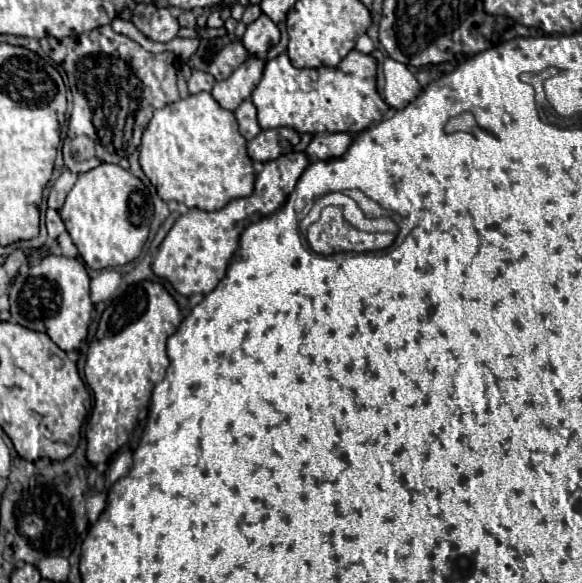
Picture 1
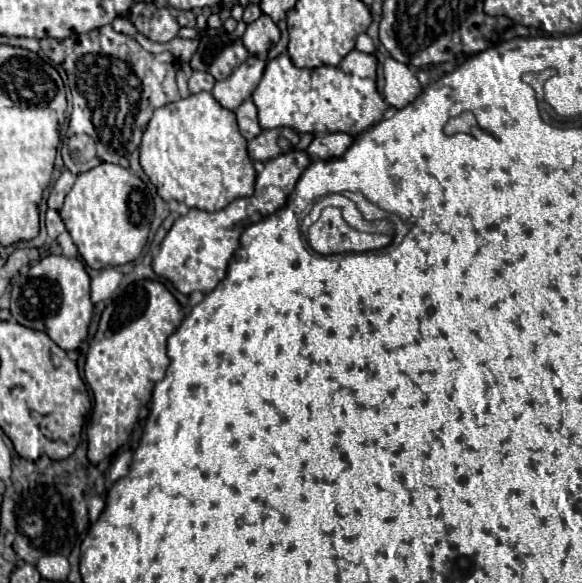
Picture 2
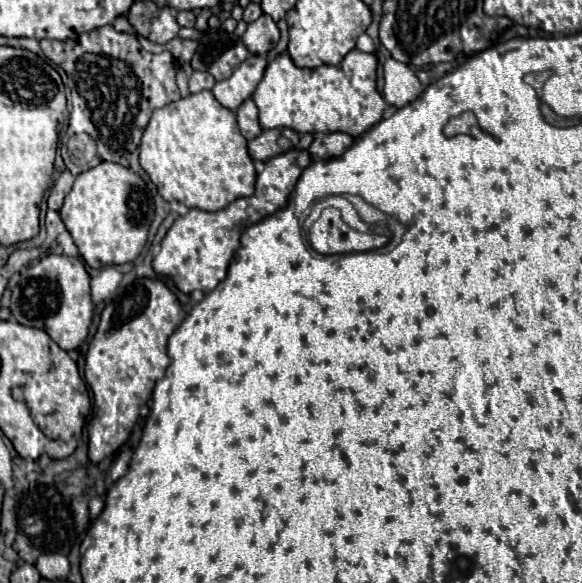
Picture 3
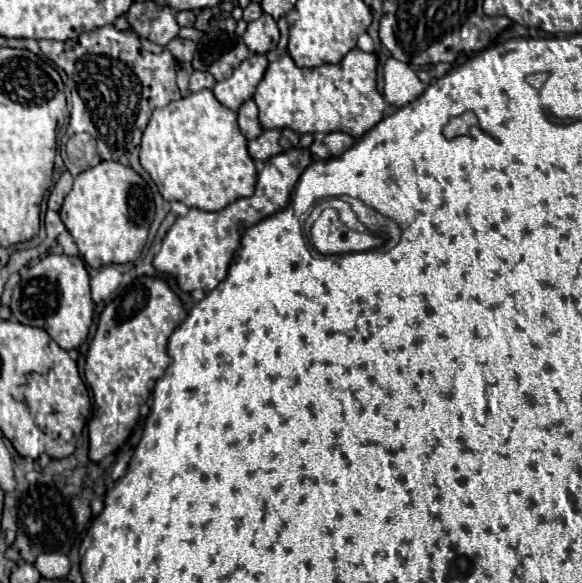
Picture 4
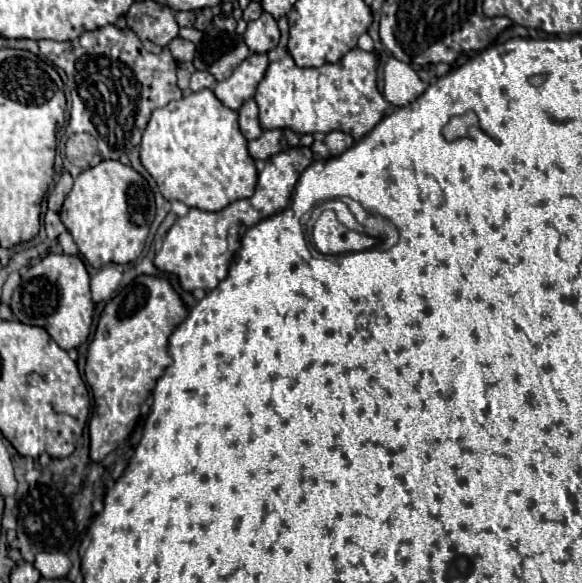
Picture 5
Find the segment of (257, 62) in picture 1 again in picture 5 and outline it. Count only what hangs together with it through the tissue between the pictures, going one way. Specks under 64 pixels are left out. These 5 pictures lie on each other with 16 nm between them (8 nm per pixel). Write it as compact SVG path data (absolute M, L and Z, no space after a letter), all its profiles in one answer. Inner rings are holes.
M250 54L234 72L230 78L218 82L218 86L214 88L214 94L218 96L218 100L232 108L238 110L244 102L248 102L254 92L258 82L264 78L264 72L268 68L270 60L268 54Z

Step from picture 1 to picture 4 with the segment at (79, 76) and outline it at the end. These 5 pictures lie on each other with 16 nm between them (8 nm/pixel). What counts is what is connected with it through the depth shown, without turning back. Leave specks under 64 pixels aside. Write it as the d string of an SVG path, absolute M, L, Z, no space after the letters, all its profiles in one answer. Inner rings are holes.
M104 26L84 32L76 40L40 40L38 44L42 54L68 76L72 92L68 134L88 132L94 136L102 160L120 160L122 154L132 152L140 144L152 112L182 98L176 86L174 56L168 50L160 54L146 52L140 38L130 30Z

